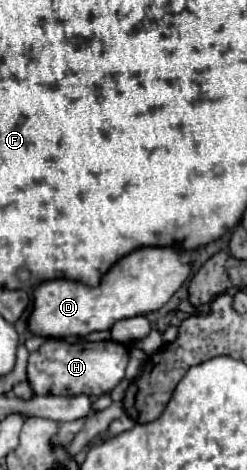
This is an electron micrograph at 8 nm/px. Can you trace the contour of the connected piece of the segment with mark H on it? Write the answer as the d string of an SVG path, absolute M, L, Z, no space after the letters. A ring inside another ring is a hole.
M47 339L37 351L29 355L27 375L31 389L37 395L87 395L99 397L109 393L123 377L129 361L129 349L115 341L99 343L65 343L57 339Z

